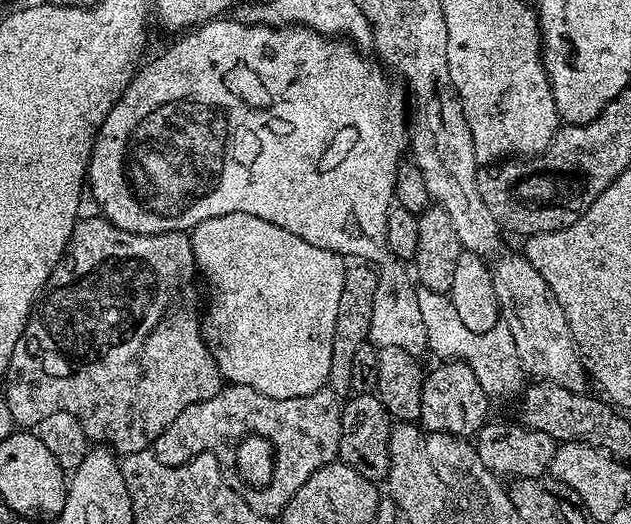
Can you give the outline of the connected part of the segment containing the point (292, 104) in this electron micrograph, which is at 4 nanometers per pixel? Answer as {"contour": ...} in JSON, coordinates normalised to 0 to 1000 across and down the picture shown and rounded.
{"contour":[[[341,34],[300,55],[284,67],[288,71],[271,92],[260,94],[246,115],[233,113],[214,135],[197,179],[177,202],[171,225],[165,225],[162,242],[155,246],[155,261],[149,265],[139,323],[141,372],[149,376],[160,410],[190,439],[203,439],[209,447],[300,445],[317,424],[349,408],[399,408],[406,416],[418,416],[418,424],[436,426],[445,437],[469,447],[496,469],[512,471],[544,492],[563,489],[563,498],[585,500],[599,523],[596,561],[590,569],[585,655],[593,655],[599,664],[634,660],[661,674],[662,662],[667,666],[675,655],[674,630],[667,622],[637,626],[637,618],[656,618],[666,607],[659,580],[659,542],[645,506],[624,489],[612,466],[612,418],[615,401],[626,387],[626,336],[647,290],[647,183],[639,162],[620,151],[604,120],[591,113],[578,115],[558,86],[547,84],[547,74],[525,73],[475,46],[433,53],[410,42],[382,46],[377,38],[358,36],[365,34]]]}

